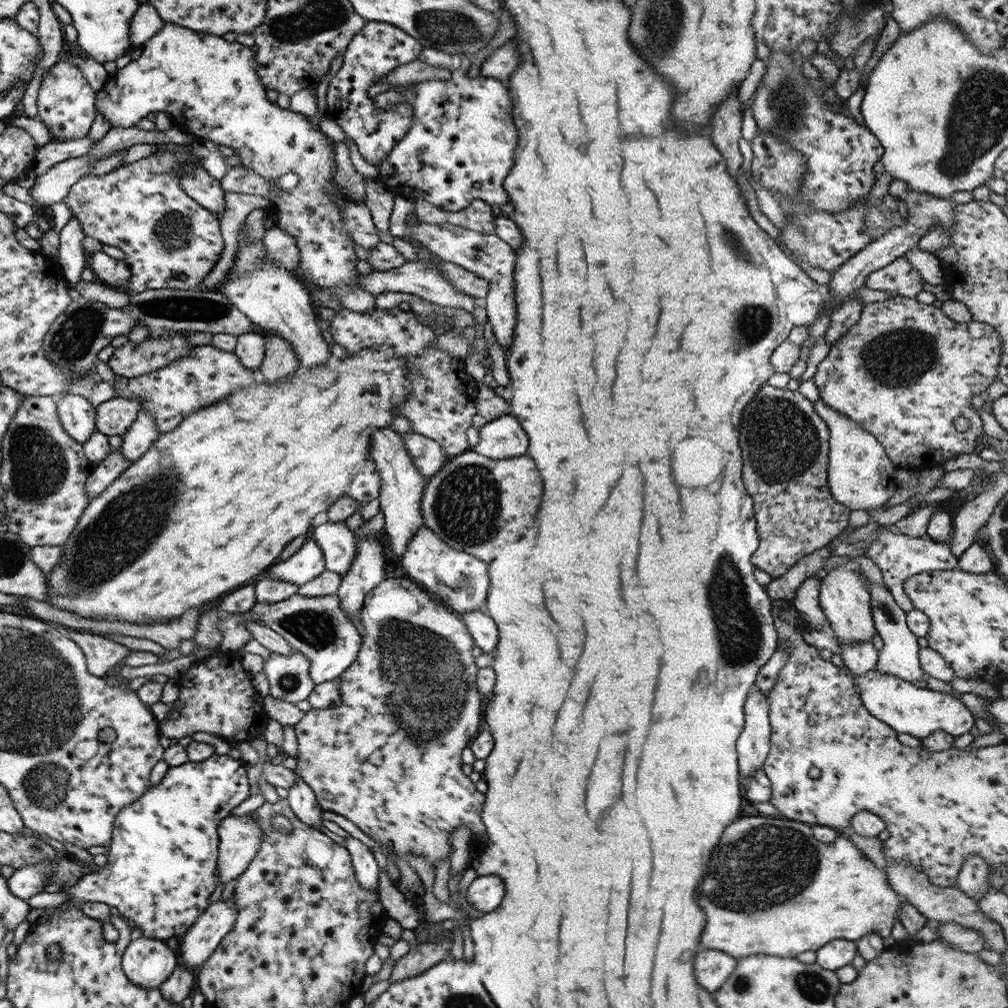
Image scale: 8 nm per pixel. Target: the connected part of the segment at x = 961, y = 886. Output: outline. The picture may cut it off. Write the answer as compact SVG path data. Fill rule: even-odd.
M967 856L961 864L955 887L974 901L983 898L991 887L987 884L988 866L979 856Z

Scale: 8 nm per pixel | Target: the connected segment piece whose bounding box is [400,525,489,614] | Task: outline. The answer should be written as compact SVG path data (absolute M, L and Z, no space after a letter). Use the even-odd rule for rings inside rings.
M424 525L413 532L413 538L409 540L405 554L400 557L400 563L411 581L423 591L431 592L455 614L483 609L489 588L487 564L466 552L453 550Z

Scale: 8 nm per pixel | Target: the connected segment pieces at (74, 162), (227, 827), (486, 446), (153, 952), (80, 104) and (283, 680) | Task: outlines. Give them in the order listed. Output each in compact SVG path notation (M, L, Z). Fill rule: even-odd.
M95 156L71 158L58 162L43 174L37 175L33 181L33 190L30 191L33 202L45 209L59 202L77 179L89 174L95 161Z
M249 813L230 815L218 824L217 884L237 878L255 856L262 840L261 825Z
M509 414L487 421L478 428L479 440L473 452L493 460L523 456L528 438L518 420Z
M139 937L130 940L121 955L125 977L144 989L159 987L178 963L177 953L159 939Z
M59 59L49 67L37 91L37 110L39 120L48 129L50 136L64 138L67 141L79 139L89 132L95 114L95 92L83 77L83 73L71 61Z
M295 649L287 656L269 652L262 671L269 684L268 696L291 705L306 700L315 686L309 678L309 660Z

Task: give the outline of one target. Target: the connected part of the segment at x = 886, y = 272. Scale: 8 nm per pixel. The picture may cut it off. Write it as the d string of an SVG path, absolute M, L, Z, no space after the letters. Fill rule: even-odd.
M898 257L890 264L869 271L863 286L869 290L887 292L891 297L914 297L922 290L923 279L905 257Z

